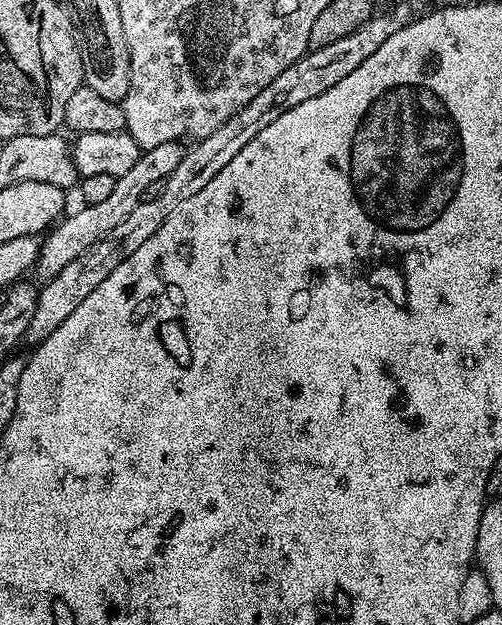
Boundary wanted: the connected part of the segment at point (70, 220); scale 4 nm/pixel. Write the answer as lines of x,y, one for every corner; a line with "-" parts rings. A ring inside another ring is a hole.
175,141
159,143
159,147
144,150
140,159
135,163
135,167
131,167
127,175
116,178
115,187
103,203
82,204
81,209
75,210
73,214
70,212
62,216
52,226
41,244
41,254
37,256
35,266
35,273
41,276
40,280
47,282
55,275
59,275
59,271
63,271
63,267
67,267
71,259
83,255
83,251
87,251
91,243
99,243
103,235
108,235
117,224
123,223
123,219
127,219
127,215
131,215
131,211
135,211
135,207
141,202
140,196
146,190
146,186
169,177
171,171
179,167
179,159
183,159
184,154
185,149

